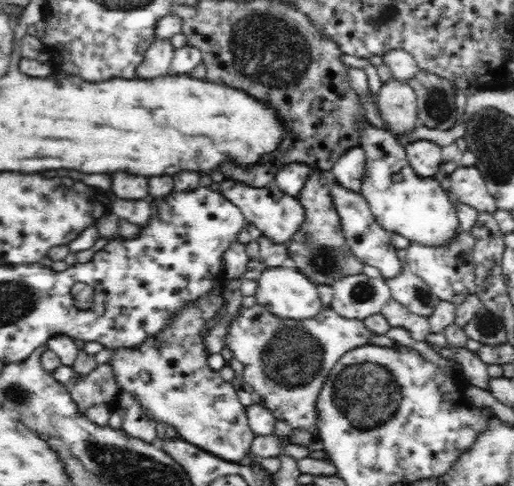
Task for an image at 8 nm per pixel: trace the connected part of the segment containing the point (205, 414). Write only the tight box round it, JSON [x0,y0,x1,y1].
[109,291,254,463]

